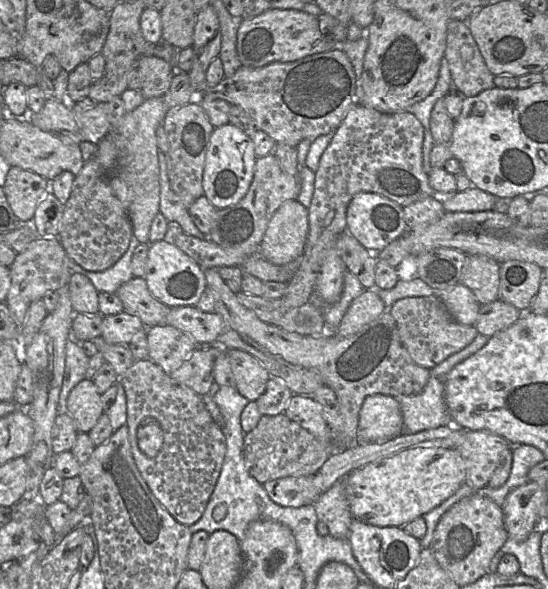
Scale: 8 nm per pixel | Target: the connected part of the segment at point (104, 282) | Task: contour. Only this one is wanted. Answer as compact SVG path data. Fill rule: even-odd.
M132 235L127 251L112 267L104 271L88 271L71 260L70 270L72 273L79 273L86 276L98 292L115 293L120 286L134 277L131 269L131 261L134 250L139 244L140 242L137 238Z

